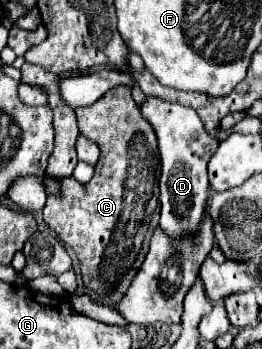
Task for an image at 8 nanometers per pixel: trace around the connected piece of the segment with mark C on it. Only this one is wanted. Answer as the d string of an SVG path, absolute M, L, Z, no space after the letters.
M124 85L110 89L88 107L78 107L76 115L80 133L100 147L100 159L88 183L82 185L74 177L60 179L62 197L48 197L44 223L64 245L74 249L86 293L106 297L110 295L110 285L116 285L134 265L150 217L158 207L160 153L152 125L144 121L140 107Z

